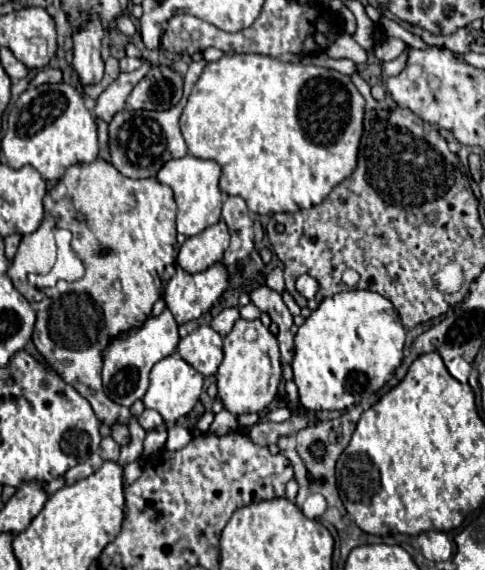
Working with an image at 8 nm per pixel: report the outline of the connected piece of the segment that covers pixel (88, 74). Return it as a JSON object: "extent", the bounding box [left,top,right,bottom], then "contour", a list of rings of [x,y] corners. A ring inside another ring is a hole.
{"extent":[72,17,106,85],"contour":[[[92,17],[84,29],[74,35],[74,59],[72,69],[78,73],[82,85],[96,85],[104,75],[104,63],[100,59],[100,45],[106,31],[98,17]]]}

